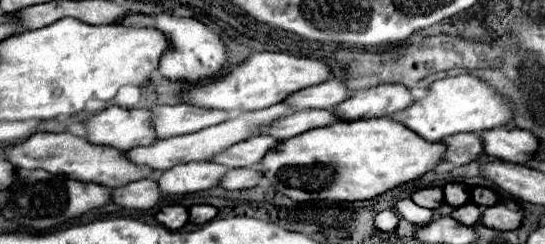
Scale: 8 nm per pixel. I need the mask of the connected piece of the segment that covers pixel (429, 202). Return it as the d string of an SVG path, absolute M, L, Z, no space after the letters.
M431 186L431 188L421 188L417 192L411 194L411 198L423 206L423 208L439 208L443 204L443 190L437 188L437 186Z

